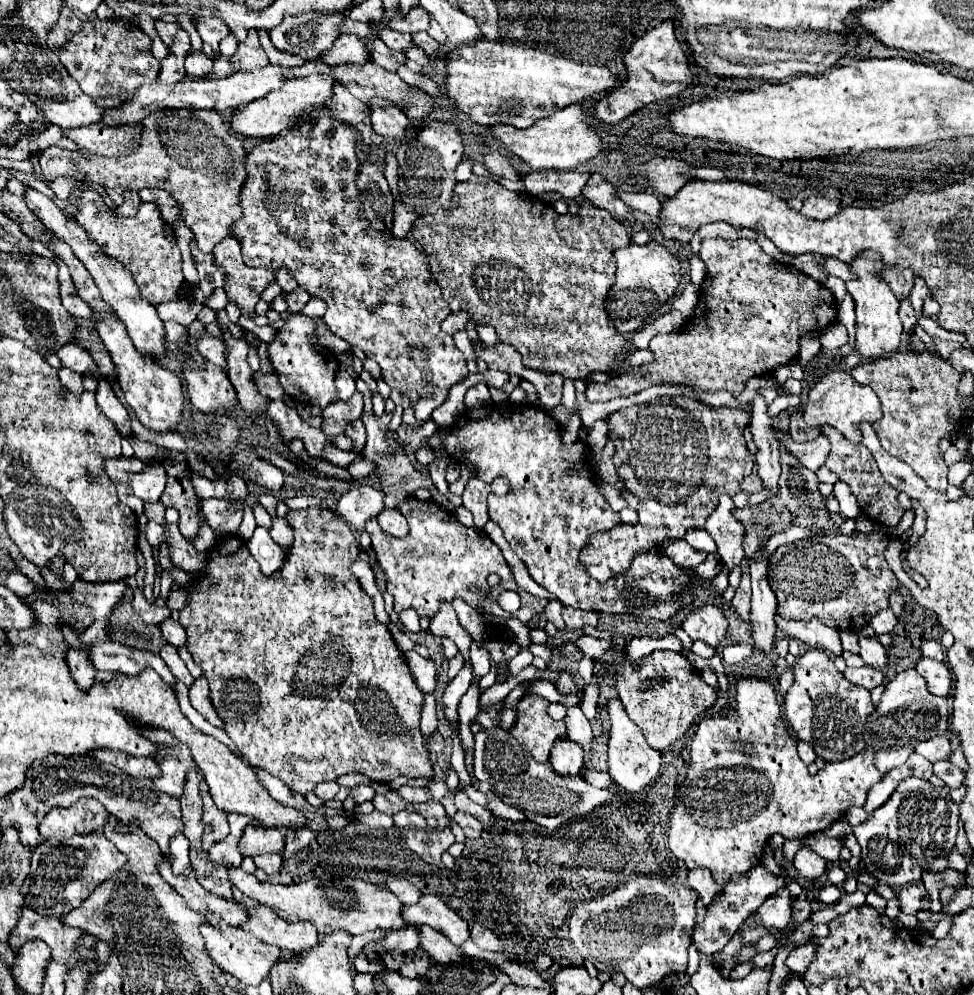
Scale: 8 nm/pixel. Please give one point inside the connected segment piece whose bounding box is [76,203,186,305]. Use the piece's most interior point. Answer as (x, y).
(140, 243)

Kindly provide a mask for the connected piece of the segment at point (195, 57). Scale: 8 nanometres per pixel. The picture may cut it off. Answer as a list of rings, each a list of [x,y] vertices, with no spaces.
[[[190,51],[186,57],[186,81],[200,81],[212,77],[212,59],[204,53]]]

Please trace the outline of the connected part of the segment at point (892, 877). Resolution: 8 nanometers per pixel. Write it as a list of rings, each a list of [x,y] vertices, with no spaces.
[[[918,777],[904,779],[882,807],[854,827],[854,835],[862,847],[864,867],[882,885],[914,885],[920,883],[924,869],[946,869],[956,833],[958,805],[950,799],[948,789],[934,787],[930,781]]]

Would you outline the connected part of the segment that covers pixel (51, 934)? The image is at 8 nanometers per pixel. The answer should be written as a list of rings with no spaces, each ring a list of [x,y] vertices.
[[[22,907],[20,919],[8,937],[8,947],[16,951],[24,941],[42,939],[50,949],[56,961],[68,961],[76,965],[80,957],[92,957],[94,937],[82,933],[76,927],[68,927],[58,917],[44,917],[28,907]]]

